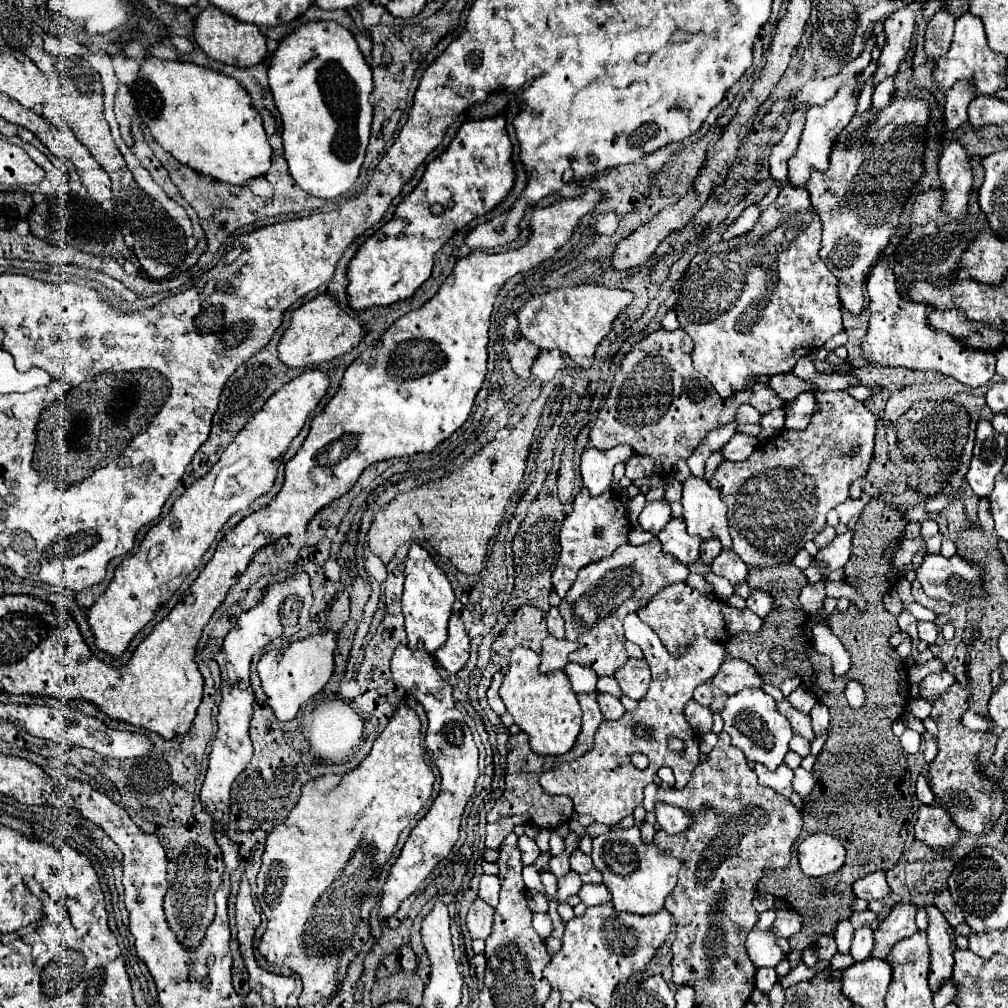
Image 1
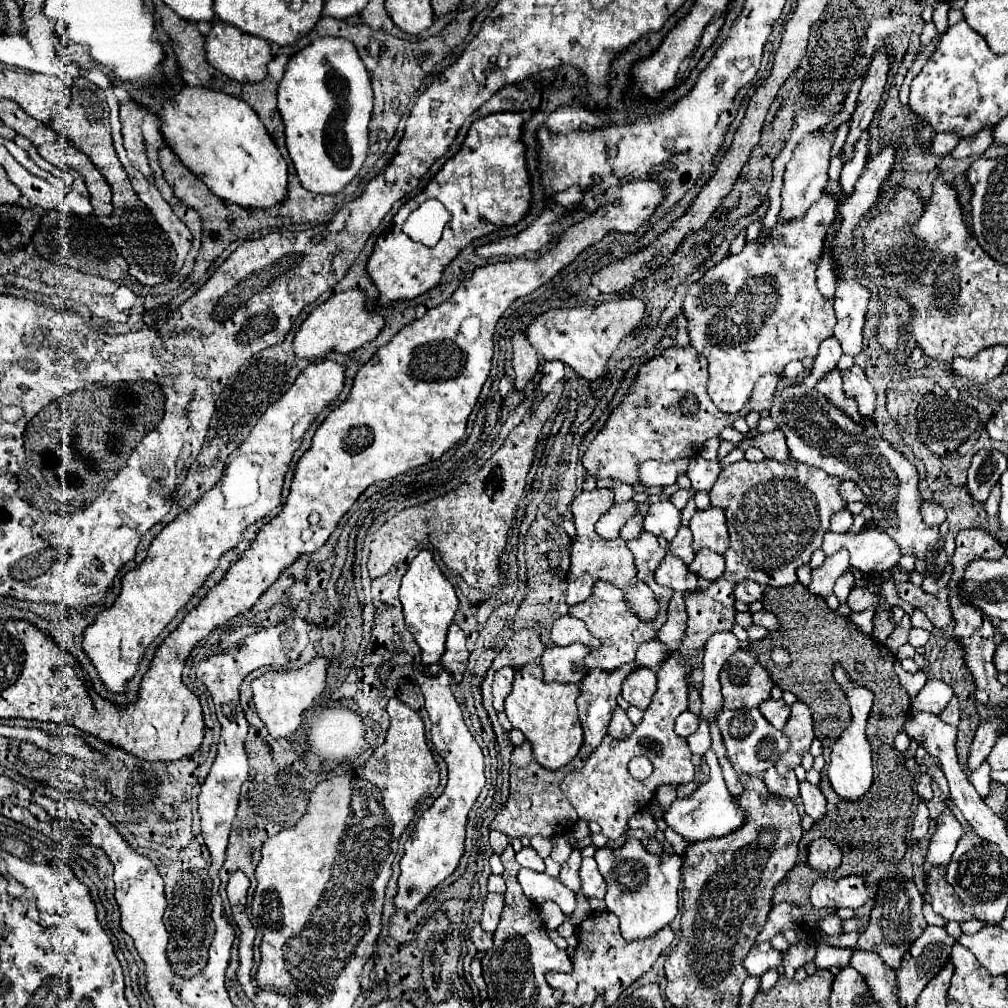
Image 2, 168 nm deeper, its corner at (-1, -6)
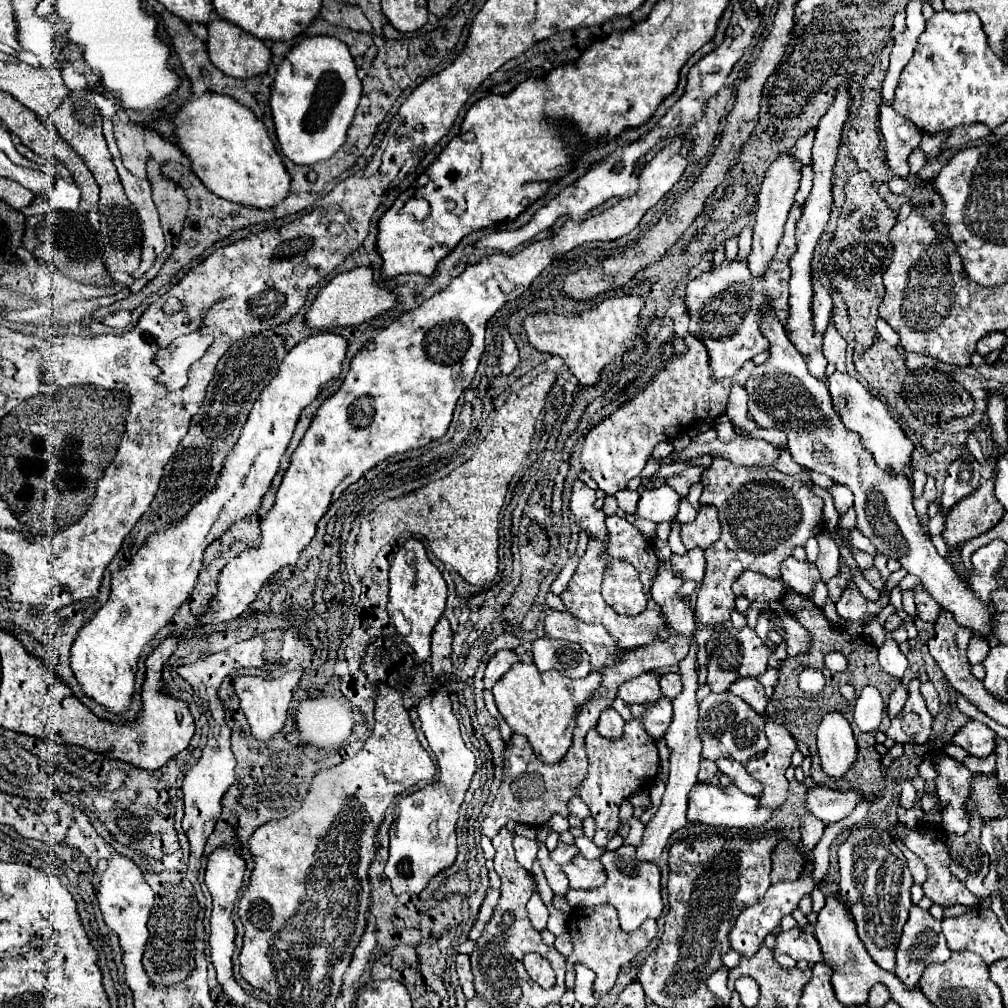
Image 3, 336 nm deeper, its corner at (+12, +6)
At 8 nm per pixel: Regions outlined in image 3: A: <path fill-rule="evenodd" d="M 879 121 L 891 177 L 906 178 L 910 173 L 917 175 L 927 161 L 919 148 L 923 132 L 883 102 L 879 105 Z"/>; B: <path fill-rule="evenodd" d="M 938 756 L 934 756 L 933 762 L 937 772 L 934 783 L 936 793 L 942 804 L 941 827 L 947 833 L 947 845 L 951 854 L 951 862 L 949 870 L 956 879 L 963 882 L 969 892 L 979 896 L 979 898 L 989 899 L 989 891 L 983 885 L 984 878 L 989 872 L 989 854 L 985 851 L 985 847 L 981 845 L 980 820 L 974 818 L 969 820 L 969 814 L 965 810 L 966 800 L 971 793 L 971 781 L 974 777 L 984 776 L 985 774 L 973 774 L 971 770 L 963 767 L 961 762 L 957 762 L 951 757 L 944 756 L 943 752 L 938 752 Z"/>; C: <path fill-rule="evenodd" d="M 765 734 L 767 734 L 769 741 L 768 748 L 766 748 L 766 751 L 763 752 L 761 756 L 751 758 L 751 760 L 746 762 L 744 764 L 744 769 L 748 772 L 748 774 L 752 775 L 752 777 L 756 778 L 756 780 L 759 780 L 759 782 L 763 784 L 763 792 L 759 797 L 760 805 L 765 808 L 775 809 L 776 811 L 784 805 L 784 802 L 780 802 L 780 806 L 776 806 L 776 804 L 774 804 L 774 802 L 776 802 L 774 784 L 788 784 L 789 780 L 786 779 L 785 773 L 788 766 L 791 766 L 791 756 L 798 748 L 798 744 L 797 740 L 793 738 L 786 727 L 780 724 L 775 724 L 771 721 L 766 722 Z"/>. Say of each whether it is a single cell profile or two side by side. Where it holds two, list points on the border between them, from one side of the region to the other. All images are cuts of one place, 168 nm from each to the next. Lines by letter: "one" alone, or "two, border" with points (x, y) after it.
A: two, border (918, 147), (907, 157), (911, 172)
B: two, border (969, 820), (970, 827), (963, 834), (949, 833), (947, 835)
C: one

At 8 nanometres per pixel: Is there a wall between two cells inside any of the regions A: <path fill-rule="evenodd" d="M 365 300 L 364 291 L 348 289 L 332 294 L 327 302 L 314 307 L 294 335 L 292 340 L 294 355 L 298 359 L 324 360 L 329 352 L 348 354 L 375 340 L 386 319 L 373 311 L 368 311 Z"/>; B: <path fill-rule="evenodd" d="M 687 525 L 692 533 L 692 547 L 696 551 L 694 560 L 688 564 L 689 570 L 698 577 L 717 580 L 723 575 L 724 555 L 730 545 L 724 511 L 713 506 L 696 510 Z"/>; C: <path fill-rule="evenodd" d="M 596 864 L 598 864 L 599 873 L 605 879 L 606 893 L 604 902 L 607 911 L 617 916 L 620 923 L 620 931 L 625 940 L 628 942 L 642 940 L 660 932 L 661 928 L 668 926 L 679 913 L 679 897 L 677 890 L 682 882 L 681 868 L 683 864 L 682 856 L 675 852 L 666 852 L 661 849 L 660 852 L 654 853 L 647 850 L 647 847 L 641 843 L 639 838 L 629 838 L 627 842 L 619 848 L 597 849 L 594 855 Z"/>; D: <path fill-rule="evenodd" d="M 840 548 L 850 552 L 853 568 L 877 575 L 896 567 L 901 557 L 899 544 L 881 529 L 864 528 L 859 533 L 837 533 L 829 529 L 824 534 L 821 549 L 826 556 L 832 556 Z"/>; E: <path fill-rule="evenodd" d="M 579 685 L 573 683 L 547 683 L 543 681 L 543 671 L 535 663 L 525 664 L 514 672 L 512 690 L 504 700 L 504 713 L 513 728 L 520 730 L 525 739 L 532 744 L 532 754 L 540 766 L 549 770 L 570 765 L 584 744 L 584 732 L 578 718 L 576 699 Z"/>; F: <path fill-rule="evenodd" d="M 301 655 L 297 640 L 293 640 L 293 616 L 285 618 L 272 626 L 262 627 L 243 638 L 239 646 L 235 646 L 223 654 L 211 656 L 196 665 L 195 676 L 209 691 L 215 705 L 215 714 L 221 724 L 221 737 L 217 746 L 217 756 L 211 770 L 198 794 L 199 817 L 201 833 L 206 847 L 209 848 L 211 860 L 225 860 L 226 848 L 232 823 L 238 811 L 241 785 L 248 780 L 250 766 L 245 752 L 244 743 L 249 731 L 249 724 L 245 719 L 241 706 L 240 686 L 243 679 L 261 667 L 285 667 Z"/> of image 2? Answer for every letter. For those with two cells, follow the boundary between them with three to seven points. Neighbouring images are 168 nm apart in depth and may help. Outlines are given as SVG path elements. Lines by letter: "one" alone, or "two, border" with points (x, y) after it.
A: one
B: two, border (696, 551), (701, 548), (707, 548), (723, 555)
C: one
D: one
E: one
F: one

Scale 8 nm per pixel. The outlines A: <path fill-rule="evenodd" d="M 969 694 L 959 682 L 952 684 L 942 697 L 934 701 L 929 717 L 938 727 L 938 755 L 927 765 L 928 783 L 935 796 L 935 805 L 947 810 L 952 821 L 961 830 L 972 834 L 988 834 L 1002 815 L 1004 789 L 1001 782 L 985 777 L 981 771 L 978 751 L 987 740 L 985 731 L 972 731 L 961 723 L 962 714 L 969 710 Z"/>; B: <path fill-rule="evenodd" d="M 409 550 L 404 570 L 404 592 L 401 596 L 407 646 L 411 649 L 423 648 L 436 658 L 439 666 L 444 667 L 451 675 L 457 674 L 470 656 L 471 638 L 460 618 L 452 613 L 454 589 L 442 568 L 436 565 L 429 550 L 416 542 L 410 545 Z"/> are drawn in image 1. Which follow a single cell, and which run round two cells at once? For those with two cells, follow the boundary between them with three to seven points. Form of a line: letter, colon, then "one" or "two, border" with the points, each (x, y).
A: one
B: two, border (452, 614), (448, 618), (446, 639), (433, 654)

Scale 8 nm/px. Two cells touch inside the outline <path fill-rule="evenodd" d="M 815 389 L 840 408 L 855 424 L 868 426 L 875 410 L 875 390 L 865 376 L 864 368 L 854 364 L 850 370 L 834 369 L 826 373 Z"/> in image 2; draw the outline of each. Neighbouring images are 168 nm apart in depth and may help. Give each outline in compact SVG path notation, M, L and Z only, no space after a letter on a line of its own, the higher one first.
M854 364L850 370L840 370L845 395L858 406L861 417L871 419L875 410L875 390L865 376L864 368Z
M834 369L831 373L826 373L825 378L818 382L815 389L821 395L825 395L833 406L840 408L841 412L851 418L855 424L861 425L862 427L868 426L867 419L861 417L861 414L859 414L858 406L853 403L852 399L849 399L845 395L839 369Z

